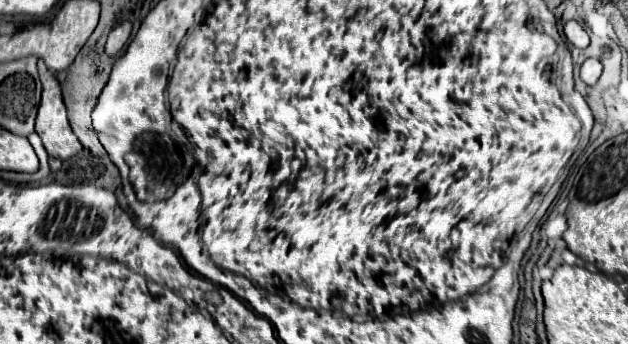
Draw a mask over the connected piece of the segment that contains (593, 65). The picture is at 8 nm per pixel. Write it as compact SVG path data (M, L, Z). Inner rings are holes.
M586 59L586 61L582 63L582 67L580 67L580 77L582 77L584 83L596 85L598 79L600 79L600 75L602 75L602 63L600 63L600 59Z

